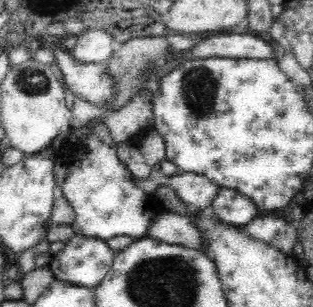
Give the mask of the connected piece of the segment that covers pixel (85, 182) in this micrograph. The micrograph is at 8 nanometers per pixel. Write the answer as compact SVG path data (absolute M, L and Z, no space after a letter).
M91 119L86 128L86 137L79 137L72 145L75 155L75 172L65 173L62 182L62 194L71 203L75 212L72 222L75 235L109 240L119 235L134 239L145 237L150 218L163 209L153 208L151 195L139 188L129 168L117 155L117 144L111 136L109 127L99 119Z

